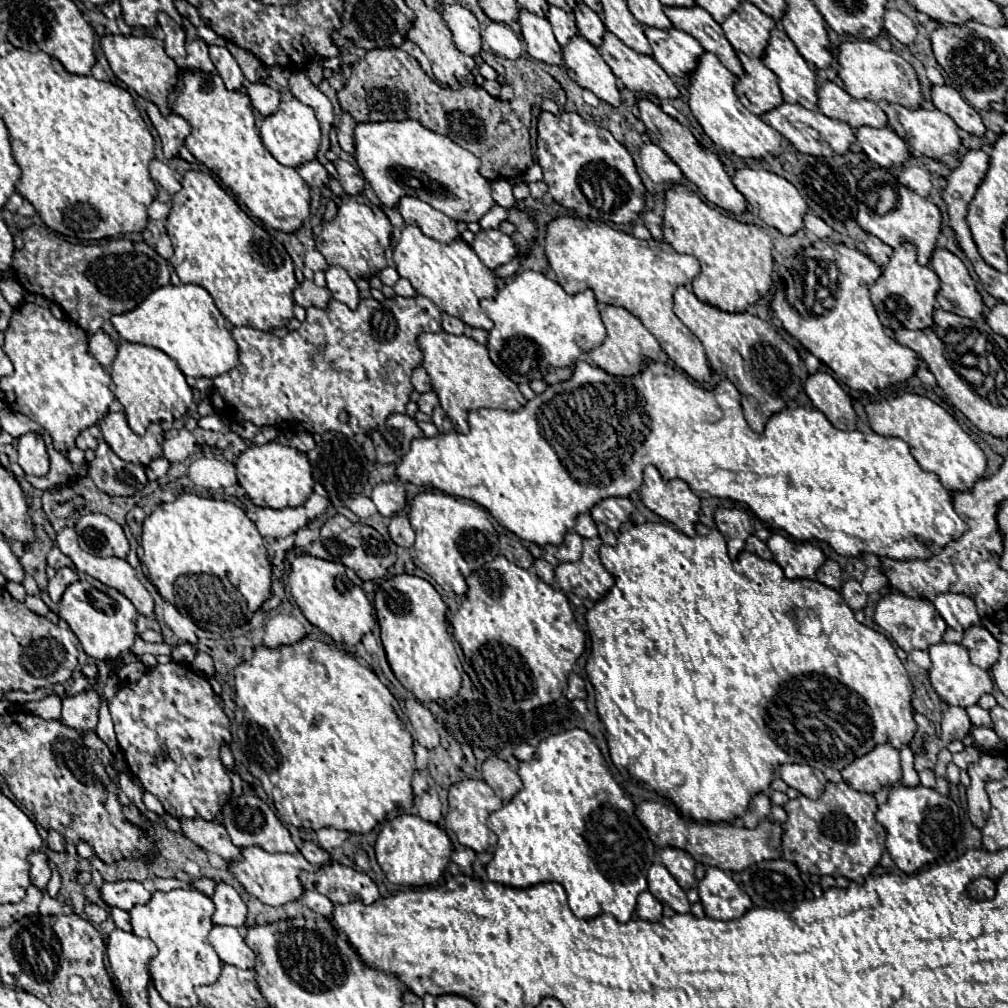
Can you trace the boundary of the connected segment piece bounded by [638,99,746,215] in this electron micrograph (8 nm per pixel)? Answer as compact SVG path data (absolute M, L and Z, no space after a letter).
M642 99L638 103L638 109L642 113L642 121L646 125L646 135L650 137L650 141L670 155L670 159L682 169L684 177L690 179L708 201L712 201L714 205L718 205L718 207L722 207L722 209L726 209L730 213L736 213L736 215L746 213L746 199L734 187L730 175L724 171L722 161L712 151L706 151L704 147L700 147L700 143L696 141L696 137L692 135L692 131L688 127L682 127L676 119L666 115L660 109L660 105L652 103L650 99Z

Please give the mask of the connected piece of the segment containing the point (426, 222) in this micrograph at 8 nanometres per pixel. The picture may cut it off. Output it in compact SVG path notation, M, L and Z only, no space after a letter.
M402 197L398 211L408 225L416 225L424 235L428 235L444 245L460 239L456 223L450 217L432 209L428 203L424 203L416 197Z

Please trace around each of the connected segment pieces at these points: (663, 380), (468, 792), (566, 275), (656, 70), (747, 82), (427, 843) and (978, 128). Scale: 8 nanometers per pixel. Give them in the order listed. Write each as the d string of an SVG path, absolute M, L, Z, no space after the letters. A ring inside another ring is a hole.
M576 361L574 375L570 381L550 385L544 393L536 395L532 401L528 401L518 411L478 409L478 411L470 413L470 431L466 435L450 431L450 433L438 433L432 439L428 439L428 437L414 439L410 445L410 451L396 465L396 477L400 481L422 485L422 487L432 487L432 489L438 489L438 491L454 495L454 497L474 499L478 505L488 509L490 515L502 527L506 527L508 531L518 535L522 541L532 541L532 543L542 547L542 545L560 545L564 541L564 535L574 529L576 517L582 513L588 513L592 509L592 505L596 505L598 501L602 501L606 497L628 497L632 491L638 491L642 485L642 471L646 465L654 465L662 473L662 477L668 481L676 479L676 477L684 479L696 493L708 493L708 495L720 497L720 499L742 501L762 521L770 523L776 529L784 529L790 537L794 537L798 541L812 541L812 539L826 541L832 545L832 549L836 553L846 555L846 557L860 557L862 553L874 553L878 557L890 557L890 559L900 559L900 561L904 561L904 559L928 559L928 557L932 557L932 553L938 553L944 545L948 545L948 541L954 541L956 537L960 537L960 533L964 533L964 529L968 529L968 525L964 525L964 521L956 515L956 511L952 507L952 497L942 487L938 475L924 471L916 463L916 459L910 453L910 447L902 439L884 437L878 433L866 435L862 431L840 431L824 417L824 413L820 413L816 409L810 411L806 407L792 407L792 409L784 409L780 413L774 413L768 419L764 433L758 435L748 427L744 413L742 413L742 405L740 405L740 393L736 391L736 387L728 379L720 381L720 385L716 385L714 389L708 391L704 387L694 385L678 369L672 369L660 361L648 361L646 369L636 377L614 377L614 375L608 375L606 371L602 371L590 363ZM606 423L618 435L606 435Z
M464 779L450 787L448 793L448 815L446 815L446 827L454 831L460 845L470 847L476 853L484 853L496 847L496 835L486 827L488 815L498 811L502 807L502 799L480 779Z
M572 215L558 217L548 225L546 257L552 271L556 271L556 281L568 295L592 289L598 303L628 309L646 325L666 355L682 371L698 383L710 379L712 371L700 339L672 311L672 295L676 287L690 285L700 273L696 257L676 253L666 241L640 241L624 231L612 229L604 221L590 221Z
M604 35L600 55L610 65L612 73L626 85L626 89L636 93L650 93L658 99L676 99L680 95L672 77L668 77L668 73L654 61L654 57L636 53L616 35Z
M738 53L746 75L738 79L736 93L740 103L754 115L772 111L782 103L782 93L778 87L778 77L756 57Z
M398 815L390 819L378 833L374 849L378 865L382 867L386 879L390 883L406 887L424 887L436 883L444 873L452 853L452 845L446 831L420 819L418 815Z
M934 85L932 87L932 103L942 113L950 115L960 129L964 129L972 135L984 137L986 127L984 127L978 111L956 89L952 89L948 85Z

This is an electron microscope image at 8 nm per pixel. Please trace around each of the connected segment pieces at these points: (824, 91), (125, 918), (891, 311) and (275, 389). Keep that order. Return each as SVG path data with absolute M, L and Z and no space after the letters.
M826 81L818 89L818 107L830 119L838 119L858 129L862 125L868 127L888 127L888 117L882 107L868 99L854 99L844 87Z
M112 909L110 913L112 913L112 919L114 919L114 923L116 923L118 929L122 929L122 931L130 931L130 929L132 929L132 925L130 925L130 915L128 915L126 911L122 911L122 909Z
M904 243L894 249L890 263L884 267L880 279L870 287L870 299L876 307L876 313L884 327L890 329L926 329L932 325L932 313L936 307L936 293L940 289L938 275L918 265L916 247L912 243Z
M422 295L412 299L394 297L384 303L362 299L354 311L344 303L330 299L326 309L308 307L306 321L286 337L276 337L252 327L234 327L232 339L238 345L240 363L236 369L212 379L214 389L210 399L224 421L250 421L256 427L274 425L290 431L298 431L300 427L308 433L326 433L340 431L338 415L346 411L350 421L356 423L362 433L368 433L382 425L390 413L406 411L406 403L412 393L410 373L422 363L422 351L418 349L416 339L424 331L442 331L442 325L440 311Z

